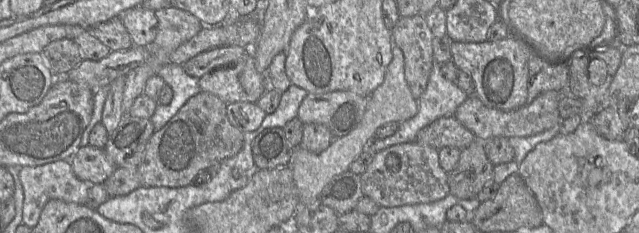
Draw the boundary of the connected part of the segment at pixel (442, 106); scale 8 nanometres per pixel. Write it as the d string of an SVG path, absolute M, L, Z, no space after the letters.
M435 59L427 88L418 100L418 113L400 124L395 134L384 139L373 139L363 152L377 153L391 146L415 142L418 132L441 117L454 116L467 94L446 79L441 64Z

